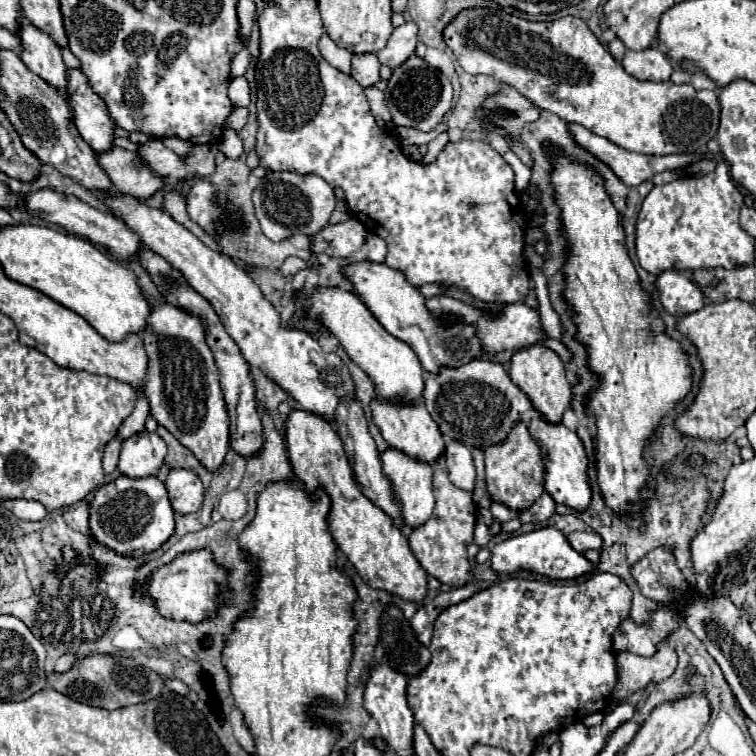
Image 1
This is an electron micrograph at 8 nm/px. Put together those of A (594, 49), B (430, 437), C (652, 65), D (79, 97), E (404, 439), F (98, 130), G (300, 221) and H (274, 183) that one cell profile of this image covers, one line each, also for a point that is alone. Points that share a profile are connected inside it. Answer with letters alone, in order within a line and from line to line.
A
B E
C
D F
G H

